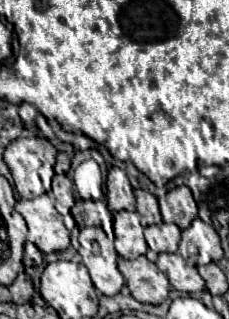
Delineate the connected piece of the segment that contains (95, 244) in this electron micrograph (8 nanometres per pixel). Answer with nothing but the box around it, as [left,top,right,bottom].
[77,226,124,296]

